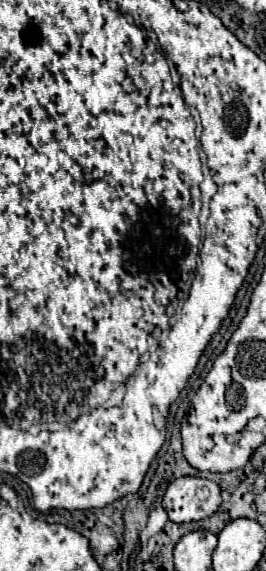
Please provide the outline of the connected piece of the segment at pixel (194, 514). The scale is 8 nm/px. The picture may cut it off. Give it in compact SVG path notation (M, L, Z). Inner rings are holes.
M182 476L168 484L162 504L172 522L192 522L214 514L220 502L220 486L216 482L198 476Z

